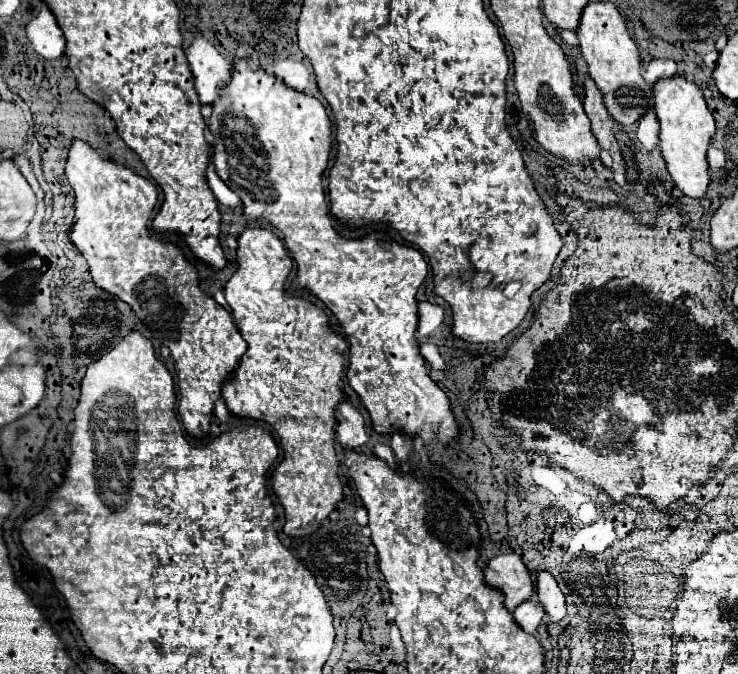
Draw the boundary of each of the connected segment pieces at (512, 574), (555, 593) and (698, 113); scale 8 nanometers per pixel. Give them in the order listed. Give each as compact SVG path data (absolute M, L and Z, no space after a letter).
M499 554L491 558L485 568L485 584L497 588L505 596L507 610L513 610L533 594L533 582L529 570L525 568L521 556L517 554Z
M539 570L537 574L537 596L553 622L559 622L565 616L565 596L547 570Z
M673 76L667 80L659 80L655 84L655 114L661 124L661 154L667 162L667 170L675 182L675 186L687 194L689 198L703 198L709 186L709 166L707 166L707 150L711 138L715 134L713 114L705 104L703 92L683 76Z

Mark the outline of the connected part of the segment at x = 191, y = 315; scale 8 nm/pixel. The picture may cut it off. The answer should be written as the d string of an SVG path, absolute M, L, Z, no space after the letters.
M81 140L73 142L69 150L65 176L77 194L71 242L89 262L93 282L109 294L115 294L117 298L127 302L137 318L153 332L153 336L157 336L161 344L171 350L171 358L177 366L177 386L181 394L177 412L181 416L183 428L191 438L205 438L209 434L215 402L221 398L223 382L231 378L241 356L247 350L243 336L239 334L229 312L199 290L197 270L185 260L183 252L177 246L161 242L155 234L147 232L147 210L153 210L157 202L157 190L147 178L141 178L129 168L119 166L111 160L103 160L89 144Z

